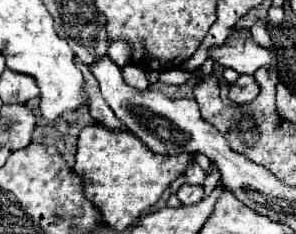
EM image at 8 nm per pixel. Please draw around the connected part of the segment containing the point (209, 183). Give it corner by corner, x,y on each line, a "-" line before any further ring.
216,164
211,167
211,172
207,175
203,183
204,197
207,197
216,187
218,181
221,179
221,173

